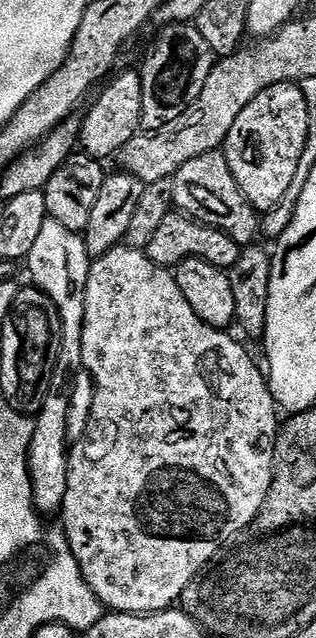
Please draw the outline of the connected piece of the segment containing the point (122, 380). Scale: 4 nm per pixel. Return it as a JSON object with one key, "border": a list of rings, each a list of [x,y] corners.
{"border":[[[119,246],[91,263],[84,302],[82,368],[90,371],[90,376],[94,379],[94,401],[90,404],[90,421],[87,422],[78,445],[69,449],[68,494],[64,494],[60,524],[72,546],[72,554],[76,554],[77,571],[84,574],[92,594],[96,594],[103,609],[110,611],[111,608],[114,612],[146,612],[142,614],[173,609],[181,601],[187,588],[195,583],[199,573],[231,543],[229,540],[233,536],[238,538],[245,533],[266,504],[266,495],[274,481],[274,447],[278,441],[280,409],[274,403],[263,369],[254,365],[254,360],[246,353],[244,345],[237,344],[232,337],[226,335],[230,334],[202,321],[196,310],[188,306],[188,298],[180,294],[180,286],[174,280],[173,271],[153,264],[141,247]]]}

